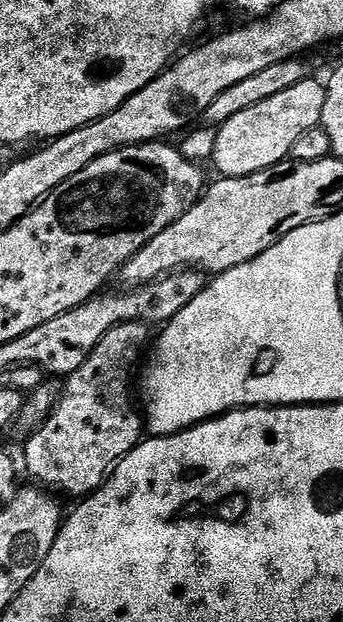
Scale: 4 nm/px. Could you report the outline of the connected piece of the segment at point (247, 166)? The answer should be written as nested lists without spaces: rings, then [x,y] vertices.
[[[308,78],[297,82],[297,86],[289,86],[289,90],[281,90],[281,94],[266,102],[257,102],[257,106],[249,106],[249,110],[241,110],[241,114],[229,118],[229,122],[218,125],[213,157],[218,175],[223,178],[248,176],[284,163],[300,134],[322,125],[326,93],[326,87],[320,81],[318,84],[314,78]]]

